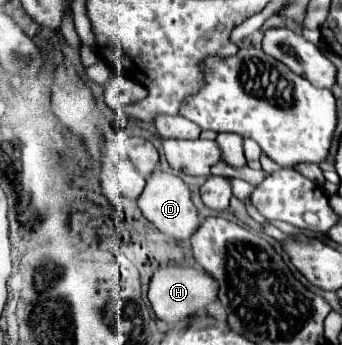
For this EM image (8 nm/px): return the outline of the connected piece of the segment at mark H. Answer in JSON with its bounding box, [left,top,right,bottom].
[148,267,218,325]

